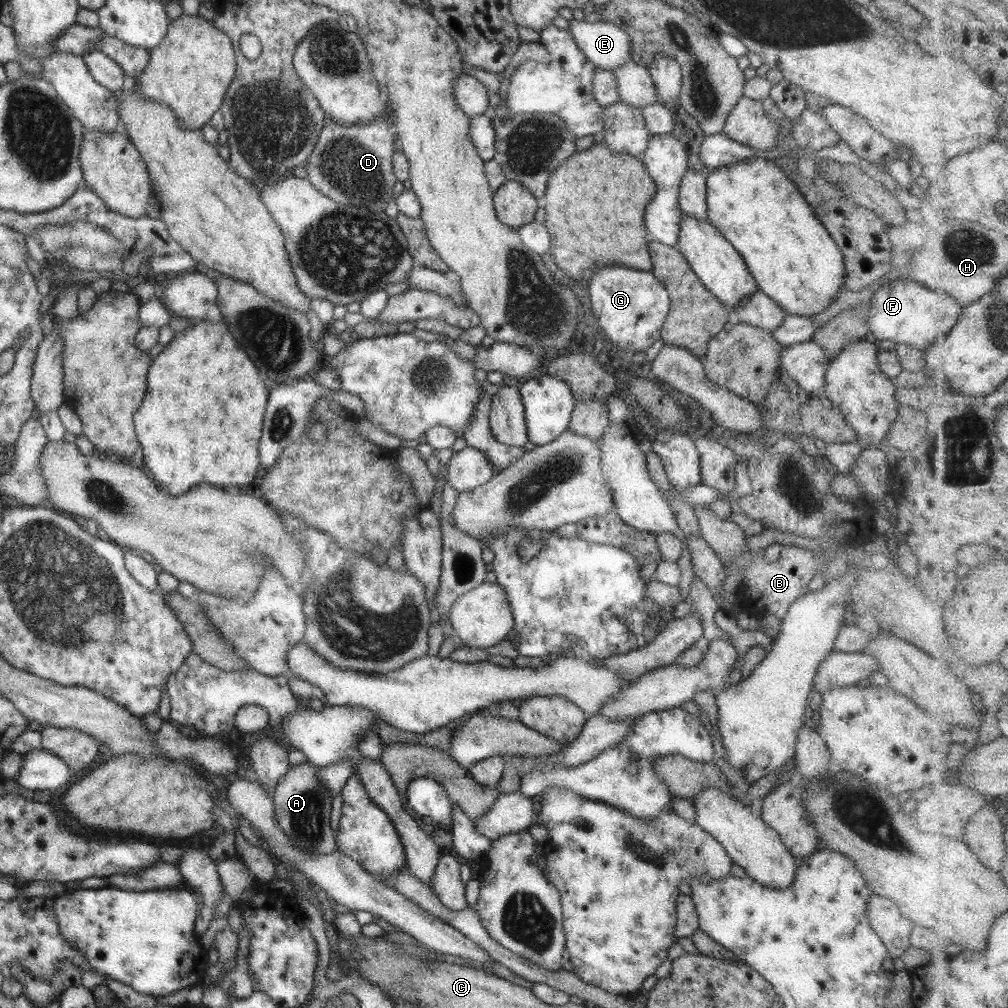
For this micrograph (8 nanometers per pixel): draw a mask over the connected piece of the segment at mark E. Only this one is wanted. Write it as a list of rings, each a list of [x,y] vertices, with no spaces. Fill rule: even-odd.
[[[571,19],[567,29],[577,48],[596,68],[613,73],[630,60],[629,35],[615,24]]]

